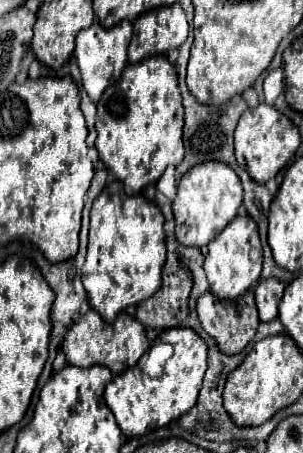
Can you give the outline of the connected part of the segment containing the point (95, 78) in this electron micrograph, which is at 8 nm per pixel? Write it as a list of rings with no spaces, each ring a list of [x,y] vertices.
[[[119,21],[117,25],[113,25],[111,29],[105,29],[99,23],[93,23],[91,27],[83,29],[77,35],[77,47],[75,47],[75,61],[81,69],[81,79],[83,79],[83,87],[87,91],[87,95],[91,97],[91,101],[99,101],[103,91],[117,81],[117,77],[121,77],[121,71],[127,65],[127,45],[129,45],[129,37],[133,35],[133,25],[131,21]]]

